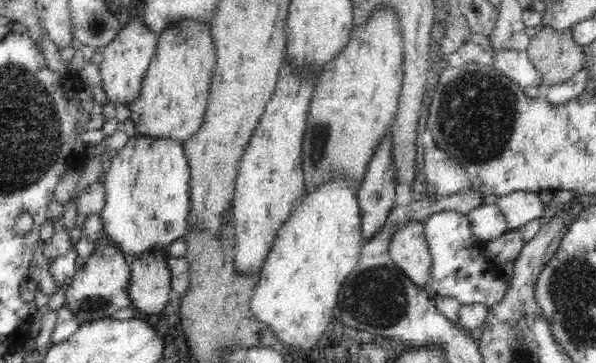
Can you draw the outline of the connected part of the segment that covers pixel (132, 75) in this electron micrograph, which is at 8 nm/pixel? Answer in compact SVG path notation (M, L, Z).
M133 20L127 22L116 36L100 49L103 55L103 61L99 66L101 85L107 95L107 102L130 105L135 100L143 84L143 78L147 74L148 64L151 64L151 59L155 56L157 45L158 36L147 28L145 21Z

